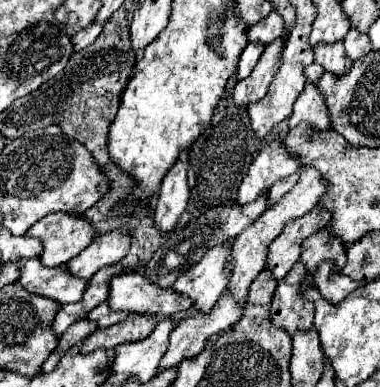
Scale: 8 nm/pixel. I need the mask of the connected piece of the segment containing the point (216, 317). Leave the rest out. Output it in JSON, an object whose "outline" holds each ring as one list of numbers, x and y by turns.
{"outline":[[224,290,222,296,218,298,218,302,214,304,214,308,208,312,208,314,202,314,198,310,194,310,194,314,186,316,180,320,180,324,172,330,170,334,170,346,168,346,168,352,164,354,162,362,160,362,160,370,166,370,166,368,174,368,178,366,184,358,192,358,196,354,200,354,200,350,204,348,206,340,222,330,226,330,228,326,232,326,234,322,238,322,242,318,242,306,232,298,230,290]]}

